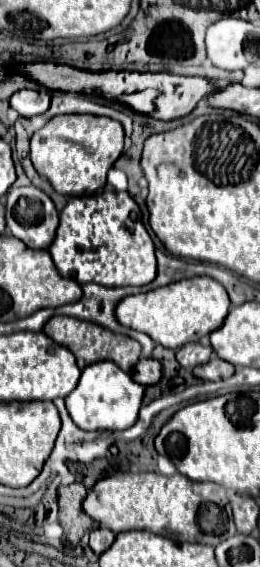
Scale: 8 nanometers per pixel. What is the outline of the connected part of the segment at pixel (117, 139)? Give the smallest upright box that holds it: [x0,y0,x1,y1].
[30,114,124,196]

